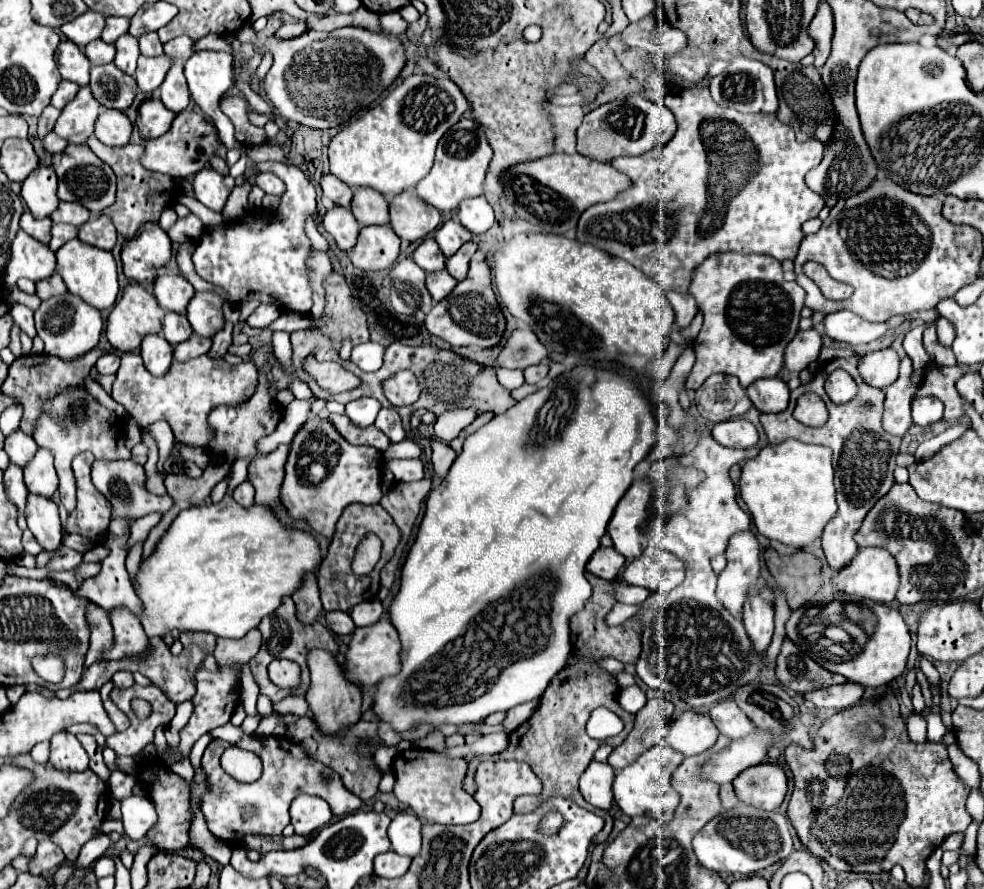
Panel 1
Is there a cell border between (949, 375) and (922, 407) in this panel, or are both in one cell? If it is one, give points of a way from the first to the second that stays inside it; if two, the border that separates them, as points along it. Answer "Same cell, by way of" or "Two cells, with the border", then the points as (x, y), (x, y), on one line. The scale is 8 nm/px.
Two cells, with the border (916, 397), (935, 396), (935, 398), (939, 398), (939, 400), (944, 404), (943, 419)

